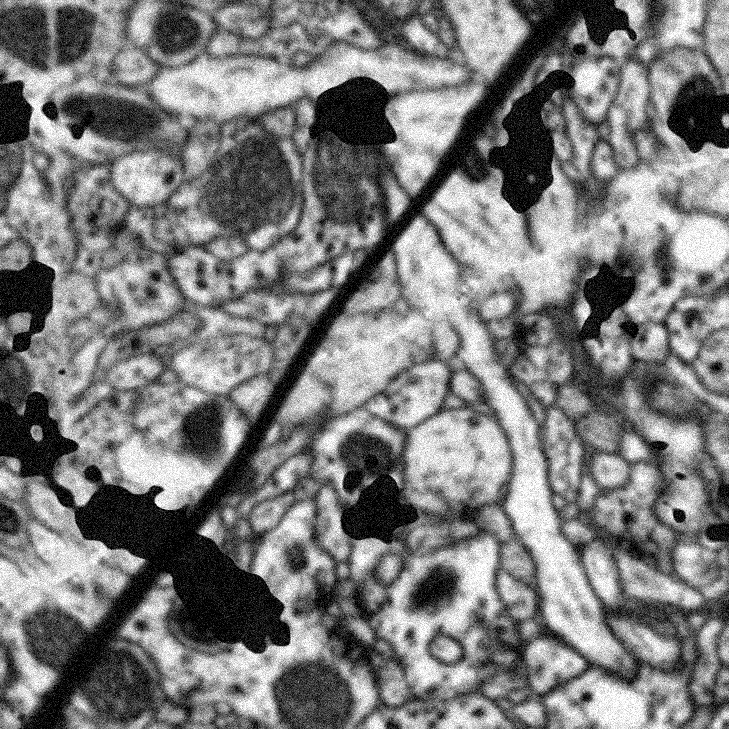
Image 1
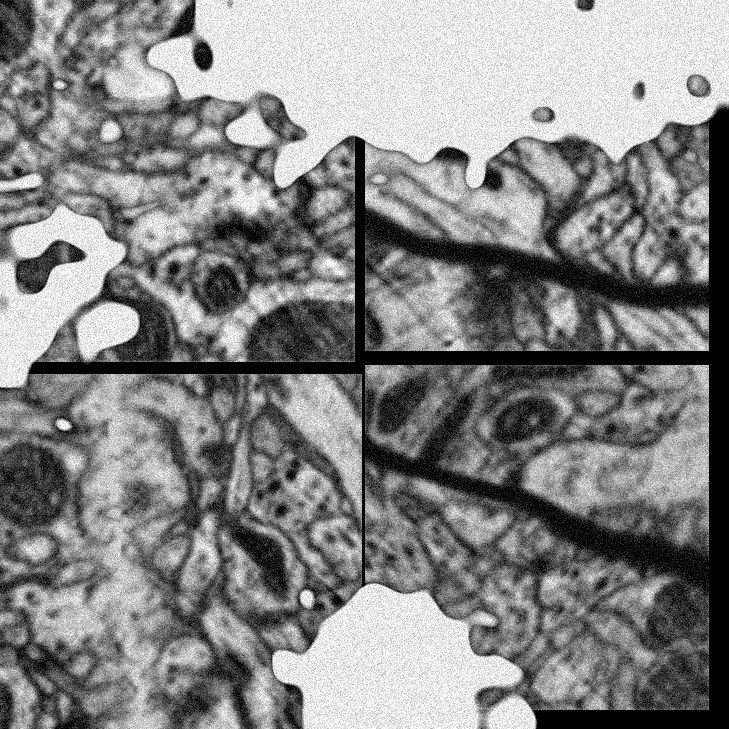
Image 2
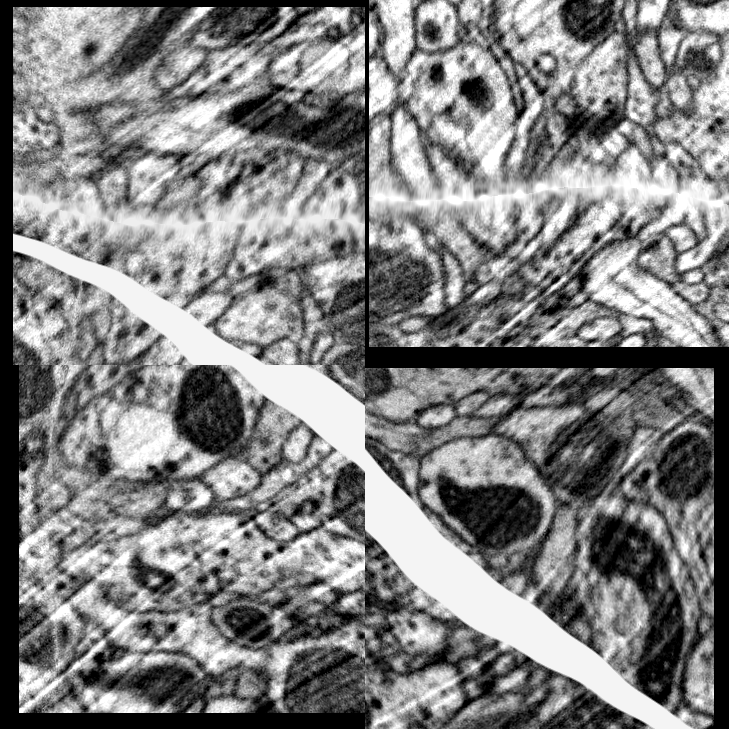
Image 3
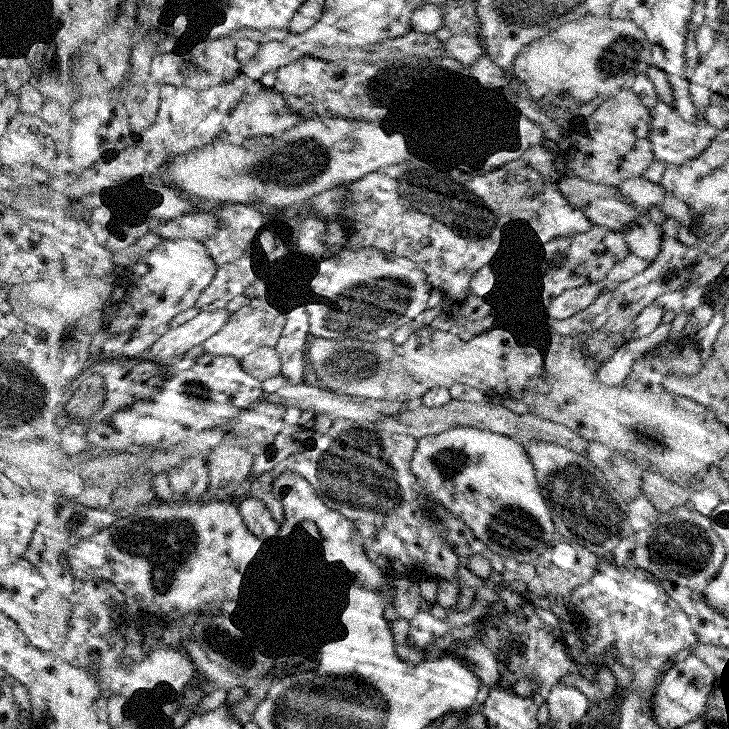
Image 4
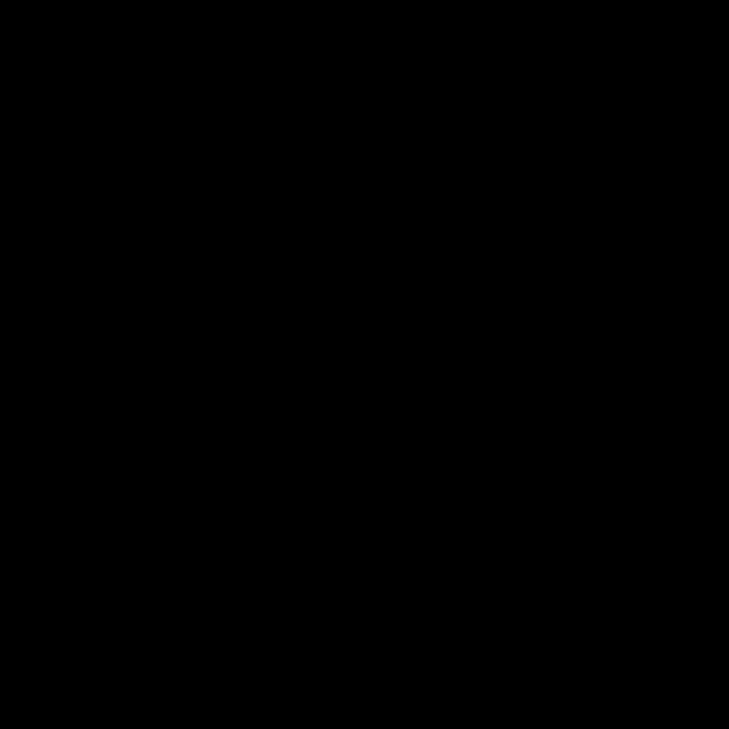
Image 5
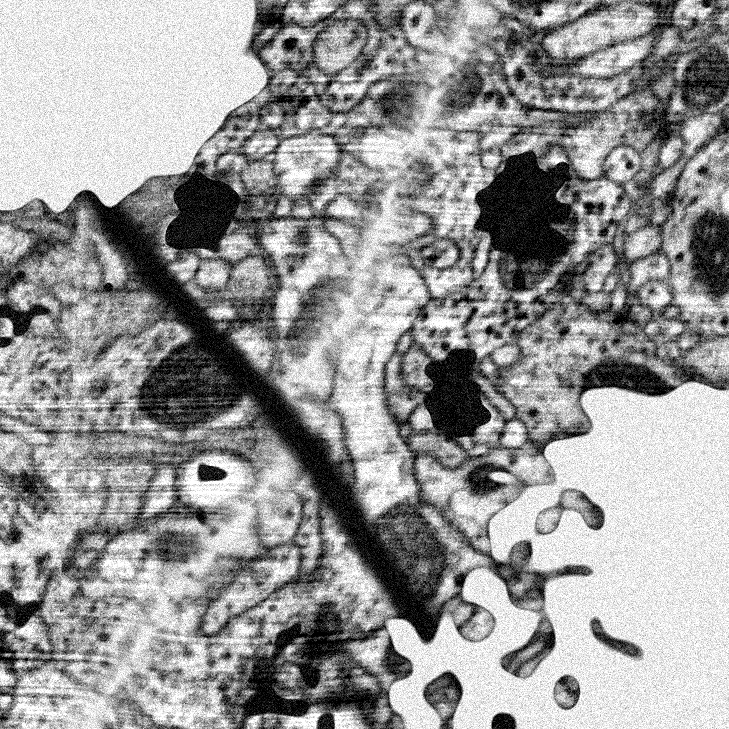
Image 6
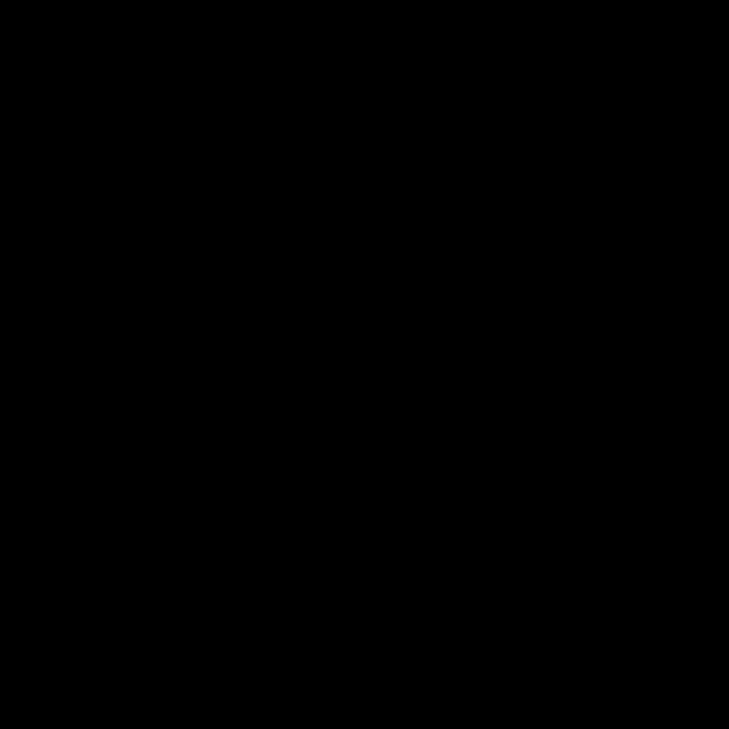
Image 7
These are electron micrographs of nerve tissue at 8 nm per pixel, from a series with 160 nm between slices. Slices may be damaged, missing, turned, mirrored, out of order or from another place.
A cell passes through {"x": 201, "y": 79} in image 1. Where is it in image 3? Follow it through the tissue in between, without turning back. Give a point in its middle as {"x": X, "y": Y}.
{"x": 320, "y": 66}

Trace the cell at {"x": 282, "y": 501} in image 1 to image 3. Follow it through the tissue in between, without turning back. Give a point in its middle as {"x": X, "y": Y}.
{"x": 277, "y": 526}

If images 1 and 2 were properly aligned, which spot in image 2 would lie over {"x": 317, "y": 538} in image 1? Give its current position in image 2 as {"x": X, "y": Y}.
{"x": 320, "y": 192}

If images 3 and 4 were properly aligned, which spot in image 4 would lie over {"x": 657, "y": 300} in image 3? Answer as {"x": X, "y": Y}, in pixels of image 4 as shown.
{"x": 609, "y": 356}

